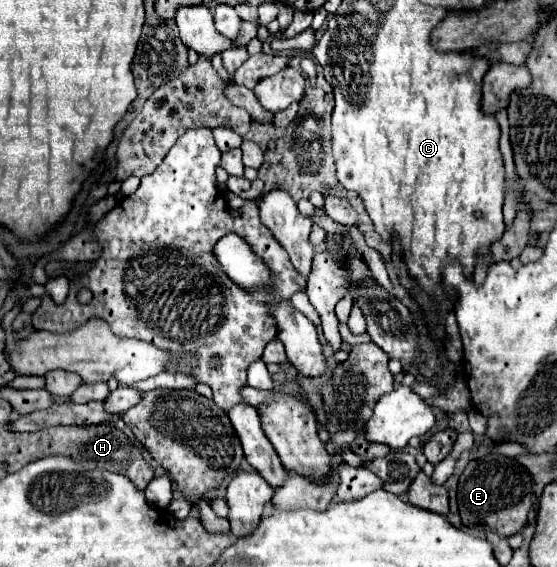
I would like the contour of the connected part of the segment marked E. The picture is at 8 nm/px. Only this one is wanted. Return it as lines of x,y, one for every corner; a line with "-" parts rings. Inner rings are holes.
488,454
482,460
472,460
468,462
468,466
464,468
464,472
460,474
458,480
458,510
460,510
460,518
464,526
478,526
478,522
484,528
496,528
496,532
500,532
502,536
512,536
524,530
526,526
526,516
534,510
534,480
528,474
528,470
516,460
516,458
508,458
502,454

